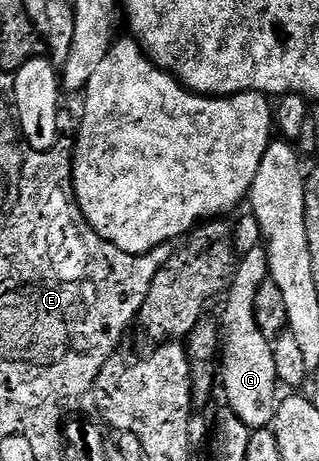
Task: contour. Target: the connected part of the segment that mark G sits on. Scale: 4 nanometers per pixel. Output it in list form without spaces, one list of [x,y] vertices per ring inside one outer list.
[[[261,245],[253,250],[245,252],[238,261],[236,274],[227,289],[225,299],[227,302],[223,310],[223,349],[221,363],[225,368],[223,372],[223,386],[225,388],[226,405],[232,409],[239,418],[246,423],[251,430],[268,428],[272,425],[274,414],[277,412],[277,388],[279,381],[276,375],[275,358],[272,341],[259,329],[257,307],[255,306],[256,295],[259,288],[269,277],[269,254],[268,249]]]

